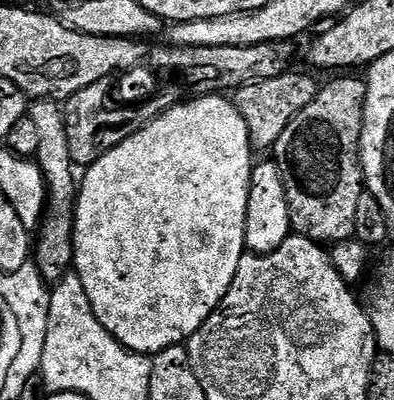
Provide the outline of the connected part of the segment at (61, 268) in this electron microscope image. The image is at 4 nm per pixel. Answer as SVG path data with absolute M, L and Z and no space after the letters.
M33 100L27 106L26 115L30 119L34 119L34 124L39 132L38 151L34 160L39 165L44 181L48 185L46 216L40 222L38 230L40 242L37 245L35 242L34 245L34 264L36 270L44 276L45 282L55 283L74 265L72 227L76 212L78 173L72 163L70 143L66 140L66 123L61 102L59 100Z

